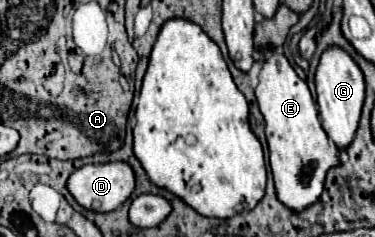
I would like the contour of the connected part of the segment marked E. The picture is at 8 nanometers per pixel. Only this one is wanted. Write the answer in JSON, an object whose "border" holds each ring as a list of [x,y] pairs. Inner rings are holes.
{"border":[[[270,52],[266,56],[266,62],[260,70],[260,82],[256,86],[256,100],[266,120],[266,142],[270,152],[270,168],[274,174],[276,196],[292,212],[302,212],[302,208],[310,208],[310,204],[318,202],[324,190],[326,172],[332,166],[340,164],[338,150],[334,144],[330,144],[320,124],[318,108],[312,100],[308,84],[298,78],[284,54]],[[308,166],[314,166],[314,170],[308,180],[302,180],[302,170]]]}

